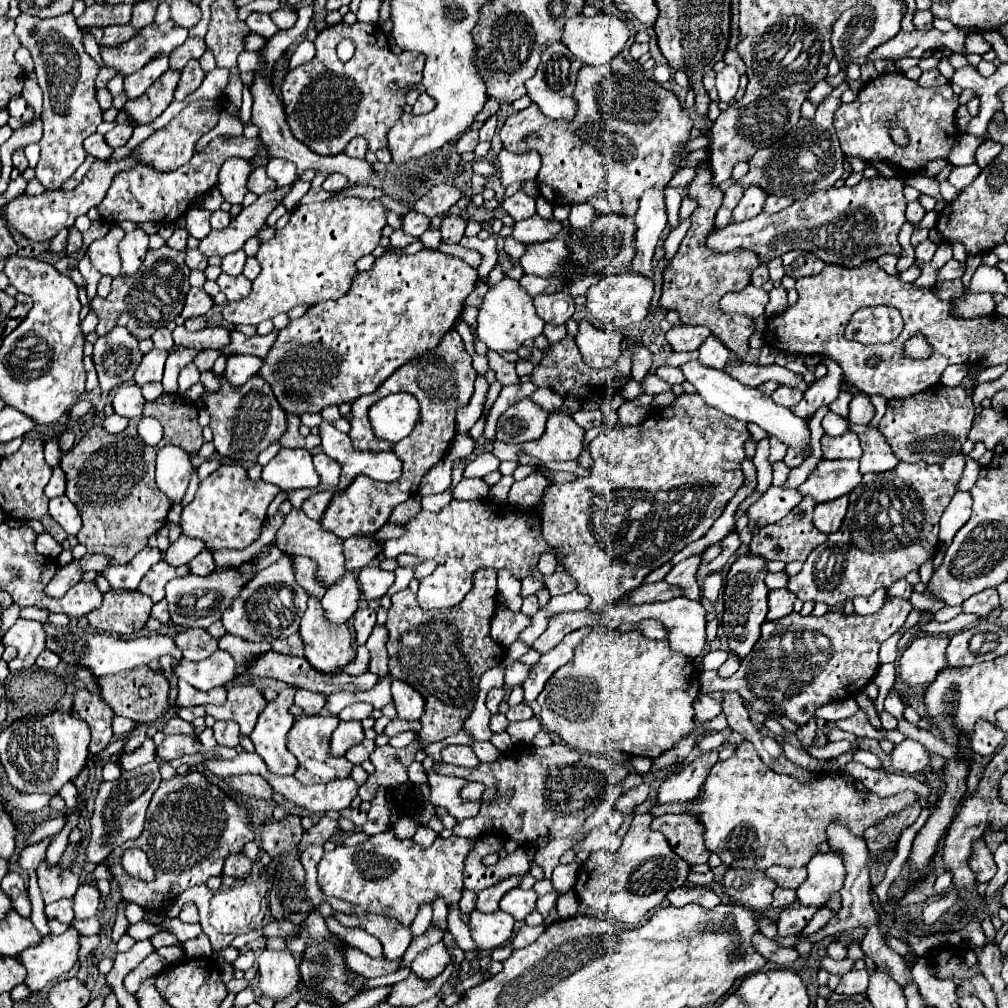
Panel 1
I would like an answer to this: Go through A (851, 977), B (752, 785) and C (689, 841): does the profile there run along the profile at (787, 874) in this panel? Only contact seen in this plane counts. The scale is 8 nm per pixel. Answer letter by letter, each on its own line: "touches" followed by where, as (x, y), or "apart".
A: apart
B: touches (785, 866)
C: apart

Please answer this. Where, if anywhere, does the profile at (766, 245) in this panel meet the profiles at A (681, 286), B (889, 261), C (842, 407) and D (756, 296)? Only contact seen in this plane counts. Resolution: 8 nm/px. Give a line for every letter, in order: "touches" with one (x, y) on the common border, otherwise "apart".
A: touches (731, 250)
B: touches (887, 253)
C: apart
D: apart

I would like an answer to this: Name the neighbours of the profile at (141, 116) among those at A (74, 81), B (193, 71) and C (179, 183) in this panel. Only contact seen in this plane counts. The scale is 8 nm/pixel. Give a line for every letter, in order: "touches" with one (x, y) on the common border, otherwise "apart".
A: apart
B: touches (176, 85)
C: apart

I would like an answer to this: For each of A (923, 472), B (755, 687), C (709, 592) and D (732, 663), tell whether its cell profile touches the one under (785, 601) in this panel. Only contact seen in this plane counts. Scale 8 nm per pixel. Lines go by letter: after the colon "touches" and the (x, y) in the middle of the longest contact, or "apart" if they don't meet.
A: touches (791, 591)
B: touches (780, 618)
C: apart
D: apart

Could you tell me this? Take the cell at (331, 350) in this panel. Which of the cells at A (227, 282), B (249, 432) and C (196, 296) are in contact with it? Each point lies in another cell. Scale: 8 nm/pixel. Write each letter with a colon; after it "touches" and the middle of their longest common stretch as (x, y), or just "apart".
A: apart
B: touches (272, 392)
C: apart

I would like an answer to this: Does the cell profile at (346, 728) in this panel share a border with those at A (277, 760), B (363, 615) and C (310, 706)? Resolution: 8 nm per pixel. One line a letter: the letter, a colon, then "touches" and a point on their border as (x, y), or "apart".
A: apart
B: apart
C: apart

